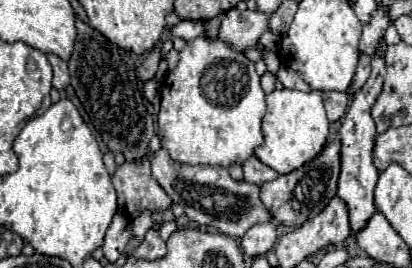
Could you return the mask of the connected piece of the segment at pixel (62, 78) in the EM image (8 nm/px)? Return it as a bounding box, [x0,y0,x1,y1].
[48,54,70,92]

